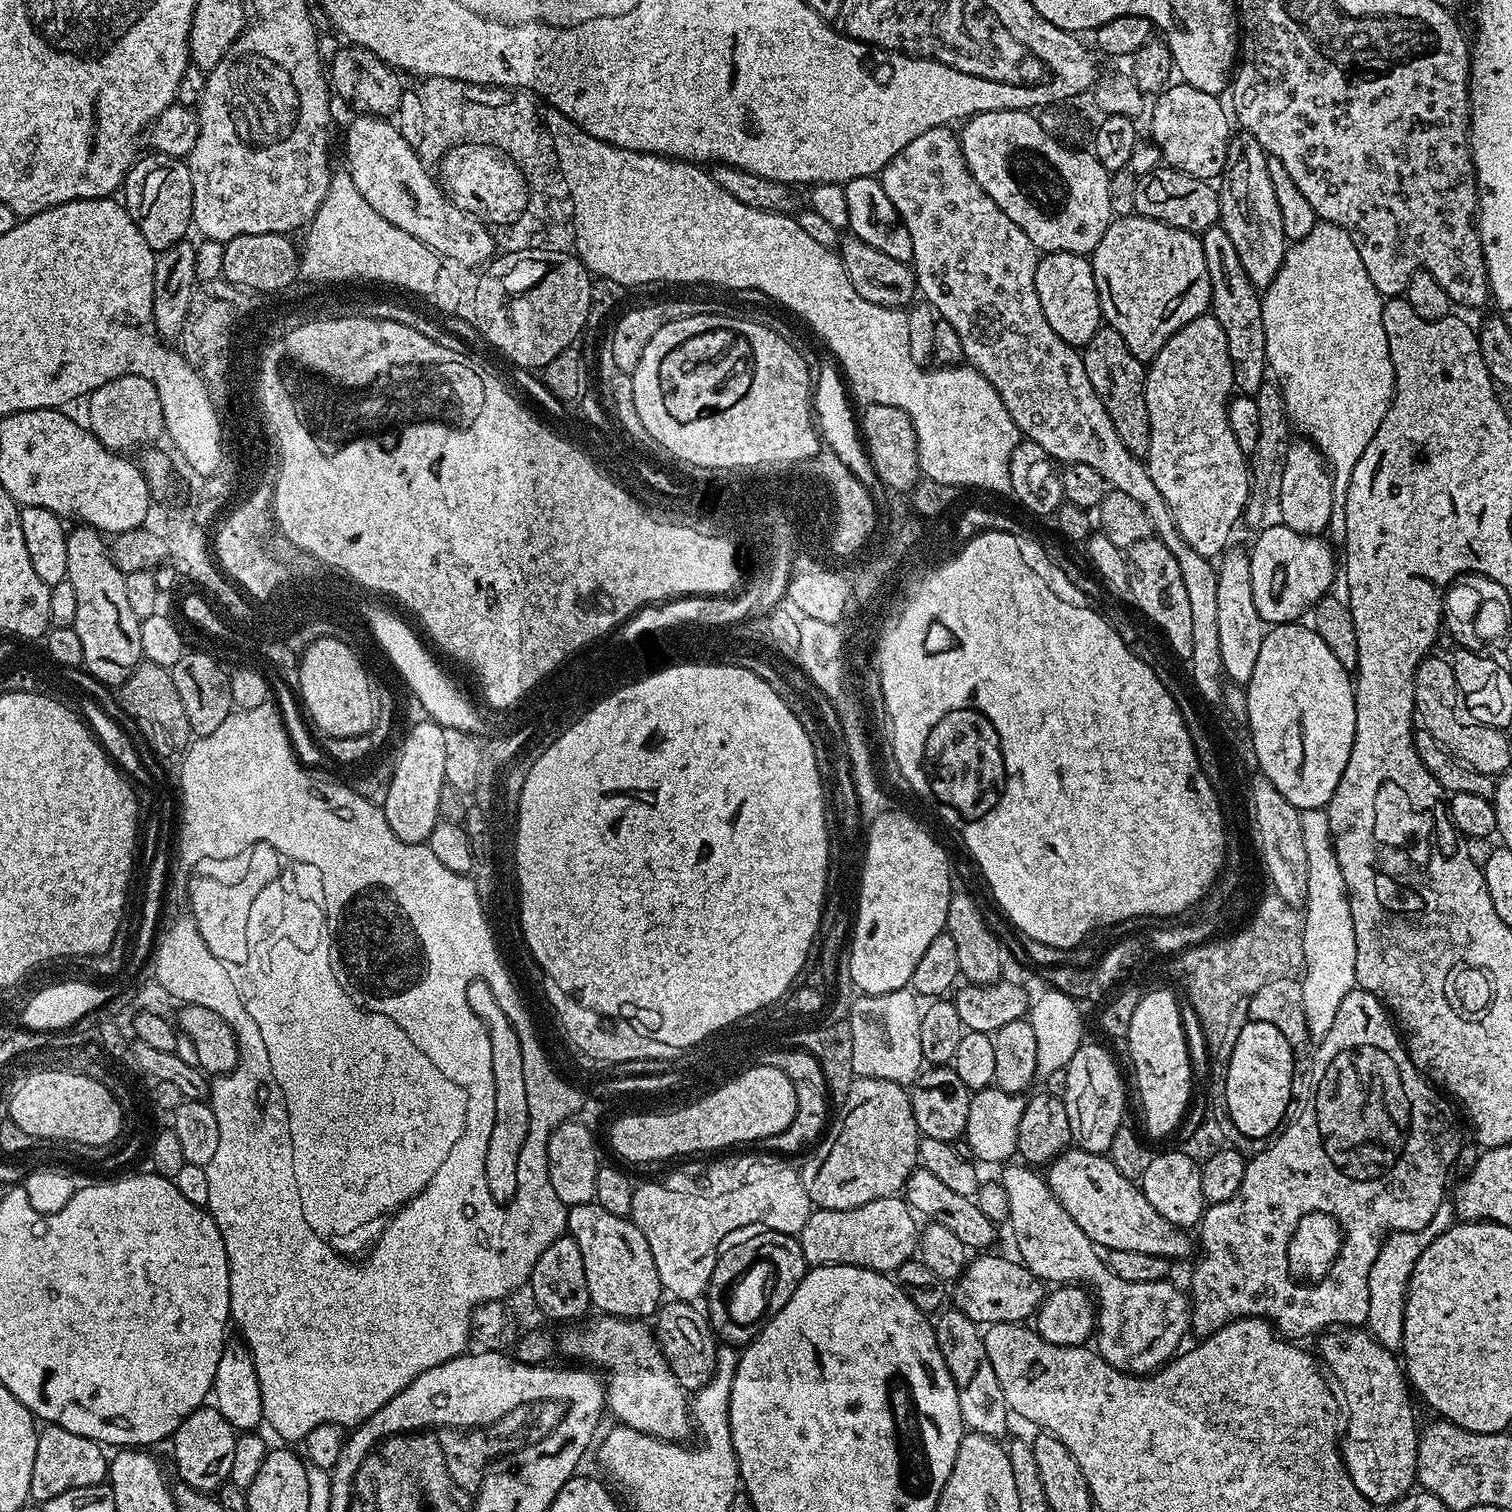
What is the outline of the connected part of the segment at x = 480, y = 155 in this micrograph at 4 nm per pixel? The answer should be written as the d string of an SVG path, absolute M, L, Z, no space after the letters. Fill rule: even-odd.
M462 144L456 152L456 168L443 168L438 173L448 199L464 212L479 216L491 226L495 220L512 220L524 208L524 184L516 176L516 164L504 152L482 145Z

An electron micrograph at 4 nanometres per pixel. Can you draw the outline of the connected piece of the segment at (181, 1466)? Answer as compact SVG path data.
M201 1406L194 1409L170 1437L172 1456L176 1459L176 1472L178 1474L176 1476L200 1492L219 1493L220 1487L229 1483L228 1475L230 1474L230 1465L234 1463L234 1446L237 1435L236 1429L230 1426L230 1422L226 1422L226 1418L222 1418L222 1414L215 1406Z

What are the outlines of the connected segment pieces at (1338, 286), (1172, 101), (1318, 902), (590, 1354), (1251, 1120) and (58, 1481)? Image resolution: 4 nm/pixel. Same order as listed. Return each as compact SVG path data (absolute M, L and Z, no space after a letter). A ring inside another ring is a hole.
M1320 220L1306 234L1306 238L1289 243L1284 253L1284 261L1269 288L1263 289L1262 299L1262 326L1266 330L1266 358L1268 368L1277 376L1277 382L1284 394L1284 405L1287 408L1287 418L1293 425L1301 428L1303 435L1315 444L1317 451L1324 457L1327 467L1330 469L1333 484L1333 514L1330 527L1330 536L1333 541L1343 541L1346 534L1346 494L1350 486L1350 478L1354 474L1354 466L1358 458L1362 458L1362 450L1370 446L1370 438L1378 434L1378 426L1382 426L1382 418L1386 418L1386 410L1392 404L1392 394L1396 391L1396 379L1394 378L1394 366L1390 362L1390 346L1386 342L1386 326L1382 326L1382 310L1384 300L1380 292L1370 282L1370 274L1366 274L1366 266L1362 266L1362 258L1350 242L1350 234L1342 230L1342 226L1334 226L1330 222Z
M1176 82L1171 86L1165 87L1163 91L1155 97L1156 105L1151 105L1150 116L1152 112L1152 136L1151 143L1158 146L1163 163L1170 168L1177 168L1180 172L1190 174L1199 180L1216 182L1223 177L1228 163L1228 141L1230 139L1230 131L1228 132L1228 120L1230 124L1230 116L1220 105L1222 102L1220 96L1211 96L1202 90L1198 90L1194 86L1183 82Z
M1305 808L1300 813L1300 821L1310 870L1310 875L1306 878L1308 898L1302 912L1305 934L1302 1002L1308 1033L1313 1038L1319 1038L1330 1034L1330 1026L1334 1026L1334 1017L1338 1015L1338 1006L1342 998L1346 998L1346 994L1350 994L1352 989L1357 987L1354 970L1356 935L1354 934L1354 918L1350 914L1348 887L1342 878L1342 866L1338 866L1338 858L1332 845L1332 831L1327 811L1324 808Z
M603 1314L597 1317L585 1328L569 1327L572 1329L564 1337L559 1337L559 1351L593 1369L604 1368L606 1408L620 1419L617 1421L623 1427L633 1428L647 1436L657 1436L660 1440L687 1441L687 1436L694 1432L690 1396L679 1384L674 1370L668 1368L655 1331L649 1325L647 1328L643 1319L630 1320Z
M1250 1022L1250 1026L1246 1026L1246 1030L1238 1034L1238 1042L1230 1058L1224 1096L1230 1118L1234 1120L1234 1125L1242 1134L1254 1139L1268 1138L1285 1123L1284 1115L1292 1104L1293 1070L1290 1042L1286 1042L1286 1037L1282 1035L1282 1030L1278 1030L1278 1026L1270 1022Z
M48 1426L38 1435L38 1450L34 1454L34 1474L30 1474L30 1497L43 1502L62 1494L65 1490L78 1490L78 1486L94 1486L108 1479L109 1457L104 1457L105 1449L82 1434L70 1434ZM45 1431L45 1432L44 1432Z

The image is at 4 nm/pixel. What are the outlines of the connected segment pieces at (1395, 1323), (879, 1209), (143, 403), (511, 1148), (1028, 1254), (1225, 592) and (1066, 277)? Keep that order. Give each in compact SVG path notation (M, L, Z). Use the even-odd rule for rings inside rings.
M1446 1202L1442 1206L1438 1206L1438 1214L1434 1214L1432 1221L1422 1230L1389 1232L1380 1243L1378 1258L1374 1258L1374 1266L1370 1266L1370 1274L1368 1275L1370 1314L1366 1328L1384 1348L1396 1350L1403 1345L1404 1307L1406 1306L1410 1274L1414 1270L1418 1258L1422 1258L1422 1250L1426 1250L1426 1246L1430 1246L1430 1242L1434 1242L1434 1238L1438 1238L1448 1228L1452 1227L1456 1219L1455 1207Z
M899 1195L878 1198L874 1202L866 1202L861 1208L850 1210L830 1210L829 1208L816 1208L806 1218L806 1226L798 1234L800 1240L800 1252L804 1255L805 1265L813 1268L830 1266L831 1264L849 1264L859 1268L869 1268L875 1272L885 1274L895 1273L902 1262L913 1259L918 1252L918 1226L917 1217L911 1208L908 1207L907 1199Z
M141 376L114 378L98 386L98 390L94 390L87 397L86 403L88 403L86 427L109 452L132 454L135 448L143 449L145 446L155 445L152 443L159 436L165 435L162 402L158 398L158 390L146 378Z
M472 979L468 990L468 1000L470 1006L486 1018L487 1024L492 1025L492 1056L494 1056L494 1074L496 1074L496 1086L502 1080L510 1080L514 1072L520 1072L520 1084L522 1084L522 1094L516 1096L518 1110L495 1110L495 1120L491 1122L488 1142L484 1145L486 1160L481 1165L481 1173L487 1184L487 1192L499 1204L505 1205L512 1200L517 1192L518 1158L523 1155L525 1149L526 1134L529 1130L528 1101L526 1097L525 1064L522 1062L521 1042L517 1036L509 1019L506 1018L505 1011L498 1004L497 998L493 994L489 983L484 979Z
M1023 1162L1005 1163L1002 1170L1004 1173L998 1176L998 1181L1009 1198L1007 1223L1012 1224L1012 1236L1016 1239L1022 1263L1049 1285L1074 1284L1094 1293L1094 1304L1098 1309L1094 1344L1111 1368L1134 1376L1151 1374L1163 1368L1181 1351L1184 1335L1189 1335L1192 1323L1189 1297L1185 1293L1183 1296L1172 1285L1171 1279L1123 1281L1111 1271L1096 1243L1082 1234L1078 1222L1062 1210L1047 1179L1036 1173L1039 1171Z
M1229 547L1219 557L1216 569L1218 578L1218 642L1222 649L1222 666L1225 677L1231 683L1247 686L1258 663L1258 653L1266 625L1264 619L1254 610L1254 590L1250 582L1250 562L1245 549Z
M1049 252L1041 255L1036 262L1036 289L1038 302L1042 302L1042 314L1046 314L1046 322L1054 326L1054 334L1058 334L1058 338L1062 338L1072 348L1083 349L1084 345L1090 342L1090 338L1094 338L1096 331L1102 327L1100 299L1098 290L1094 286L1091 259L1079 252Z

